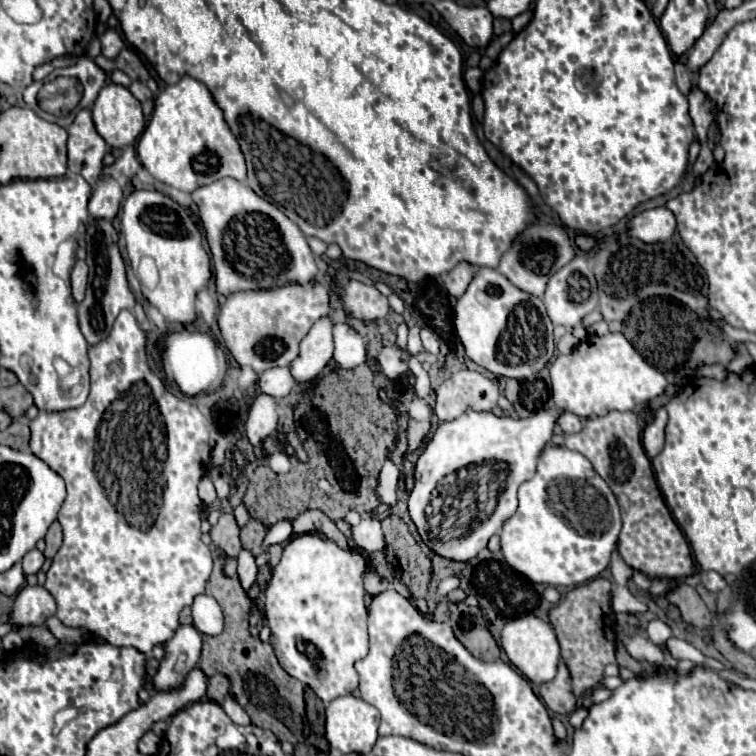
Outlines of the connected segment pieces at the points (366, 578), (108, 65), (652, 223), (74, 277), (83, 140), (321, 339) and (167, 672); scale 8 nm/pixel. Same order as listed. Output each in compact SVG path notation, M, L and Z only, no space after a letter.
M367 557L367 569L365 569L365 573L363 573L363 583L365 583L367 593L371 593L371 595L377 595L377 593L381 593L381 591L385 591L385 589L389 587L389 581L381 579L381 577L371 569L369 557Z
M125 47L119 55L117 55L117 59L107 59L107 57L103 57L103 55L99 55L97 59L95 59L95 63L97 65L101 65L107 73L109 71L113 71L113 69L119 69L119 71L123 71L123 73L127 73L133 81L147 81L149 79L149 71L147 71L147 67L143 65L143 61L141 61L141 57L133 51L133 49L129 49L129 47Z
M655 207L631 219L631 235L645 241L667 241L675 231L675 215L667 207Z
M77 261L71 271L71 289L73 289L75 303L83 301L85 285L87 285L87 265L85 265L85 261Z
M85 107L75 115L75 121L69 125L69 169L73 173L79 173L89 181L89 185L97 183L97 177L103 171L103 155L107 149L107 143L97 133L91 109Z
M329 317L317 321L307 337L301 341L301 353L291 363L291 375L299 385L311 383L333 357L333 323Z
M179 625L175 635L165 643L165 657L157 675L153 677L153 685L157 691L175 689L181 685L185 675L199 665L201 655L201 633L195 625Z

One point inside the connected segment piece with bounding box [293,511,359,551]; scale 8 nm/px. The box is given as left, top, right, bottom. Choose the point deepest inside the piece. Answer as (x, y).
(310, 521)

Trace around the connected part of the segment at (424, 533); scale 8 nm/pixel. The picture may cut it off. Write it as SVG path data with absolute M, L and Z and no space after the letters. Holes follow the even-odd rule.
M551 407L527 419L497 417L493 413L463 413L455 421L439 423L415 465L415 487L409 495L409 515L423 543L435 553L469 561L503 521L517 509L517 487L533 477L537 457L549 443L563 409ZM427 519L427 527L425 527Z

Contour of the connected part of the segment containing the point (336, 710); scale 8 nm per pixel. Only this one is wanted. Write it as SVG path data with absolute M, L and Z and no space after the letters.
M355 695L337 697L327 705L327 741L333 749L347 753L369 753L377 741L379 713Z

